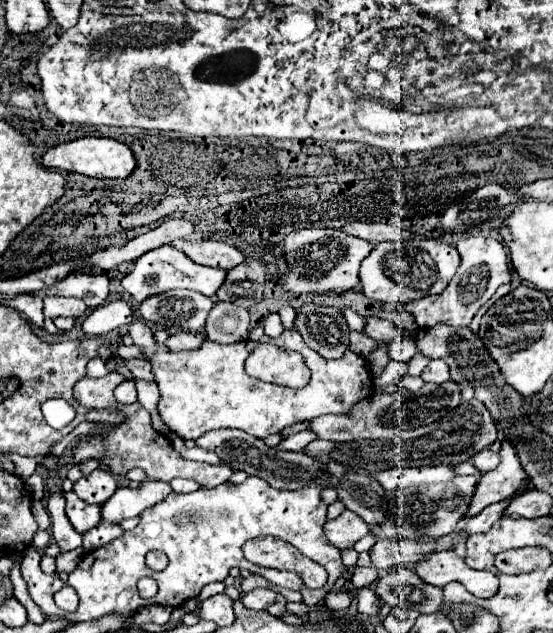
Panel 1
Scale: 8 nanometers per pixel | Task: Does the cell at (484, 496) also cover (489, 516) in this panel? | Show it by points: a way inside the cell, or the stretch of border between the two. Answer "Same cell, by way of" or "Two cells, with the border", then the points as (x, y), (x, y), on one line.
Two cells, with the border (462, 522), (473, 519), (479, 512), (488, 508), (491, 504), (496, 504), (501, 500), (505, 500), (505, 498), (516, 495)

